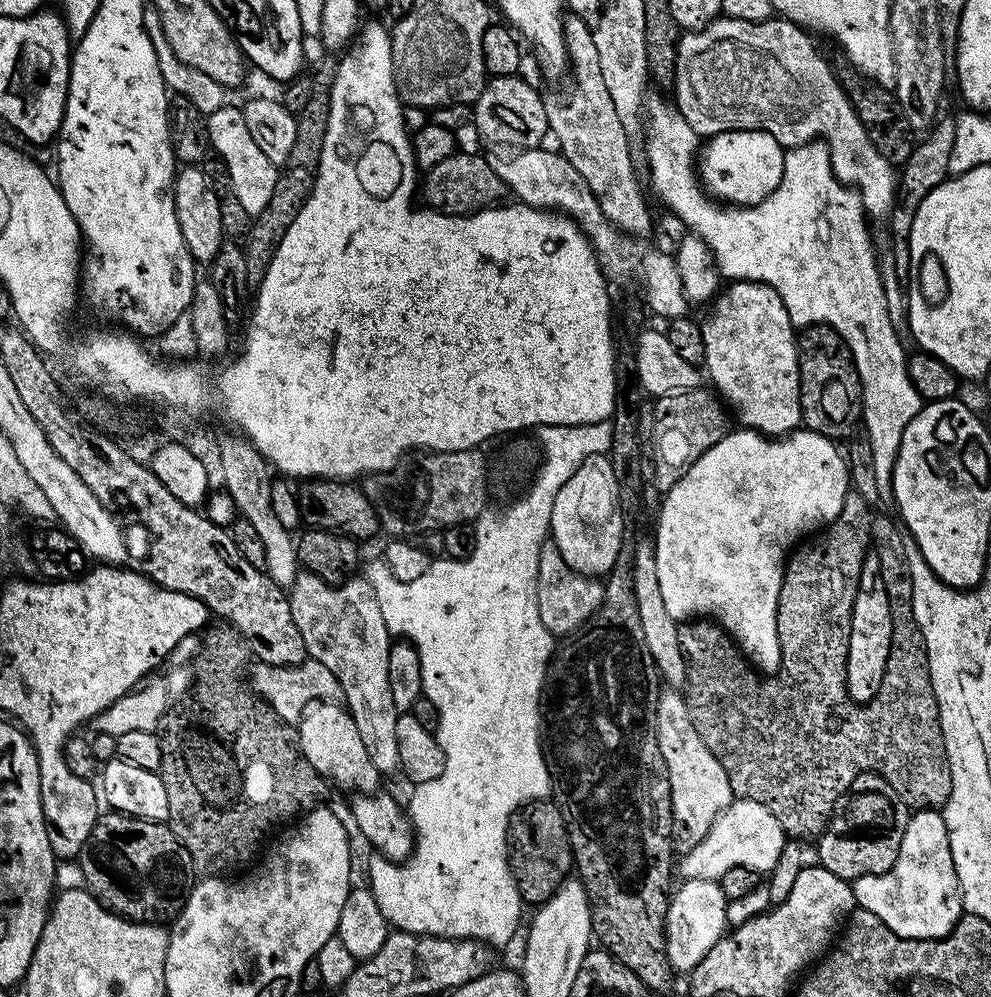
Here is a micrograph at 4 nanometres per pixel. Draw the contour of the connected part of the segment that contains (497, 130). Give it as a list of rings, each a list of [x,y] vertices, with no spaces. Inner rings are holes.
[[[523,75],[493,76],[485,83],[478,99],[474,101],[474,128],[480,131],[480,136],[485,140],[485,145],[505,144],[513,150],[526,148],[539,148],[545,142],[544,135],[549,135],[546,118],[546,107],[543,106],[544,97],[532,84],[523,80]]]

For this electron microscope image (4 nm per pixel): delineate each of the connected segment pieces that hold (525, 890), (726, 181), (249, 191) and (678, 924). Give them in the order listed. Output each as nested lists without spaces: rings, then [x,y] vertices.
[[[542,799],[525,804],[513,812],[508,823],[508,865],[512,868],[512,877],[520,891],[521,901],[525,905],[545,904],[564,885],[565,880],[569,879],[574,868],[572,843],[568,841],[568,824],[557,810],[555,803]]]
[[[723,132],[711,137],[703,145],[698,156],[698,176],[703,187],[725,205],[757,204],[770,194],[774,194],[774,190],[778,190],[784,173],[785,151],[786,149],[773,136],[765,132]]]
[[[239,107],[219,108],[207,113],[206,119],[211,151],[226,166],[230,182],[234,186],[234,194],[238,194],[238,202],[242,202],[242,210],[246,210],[246,214],[250,214],[253,218],[260,216],[264,209],[270,206],[274,196],[278,168],[262,154],[261,147],[254,142]]]
[[[684,880],[681,888],[671,893],[668,902],[668,913],[664,919],[664,937],[668,945],[666,954],[677,973],[691,973],[693,968],[710,954],[710,950],[729,927],[726,918],[729,897],[724,896],[721,886],[714,880]]]

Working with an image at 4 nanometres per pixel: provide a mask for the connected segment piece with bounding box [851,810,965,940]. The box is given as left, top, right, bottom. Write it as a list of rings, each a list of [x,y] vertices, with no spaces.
[[[916,810],[908,817],[906,834],[894,866],[881,876],[863,876],[851,881],[857,905],[878,914],[896,935],[907,940],[937,940],[965,915],[958,874],[950,854],[946,822],[939,811]]]

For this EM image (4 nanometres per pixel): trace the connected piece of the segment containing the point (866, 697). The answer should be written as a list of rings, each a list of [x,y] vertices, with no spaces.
[[[870,550],[864,555],[854,594],[854,606],[850,610],[846,686],[849,698],[856,704],[868,704],[882,686],[885,670],[894,656],[892,635],[895,634],[896,627],[898,627],[896,613],[890,606],[888,584],[882,578],[882,566],[878,562],[878,554],[875,550]]]

